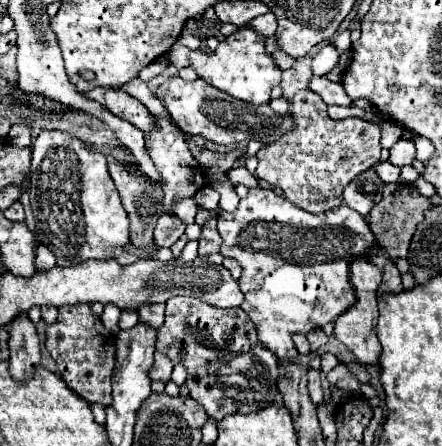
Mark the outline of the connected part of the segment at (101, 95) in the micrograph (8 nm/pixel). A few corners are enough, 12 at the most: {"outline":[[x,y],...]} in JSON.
{"outline":[[92,88],[86,96],[146,134],[156,130],[152,114],[122,90]]}

